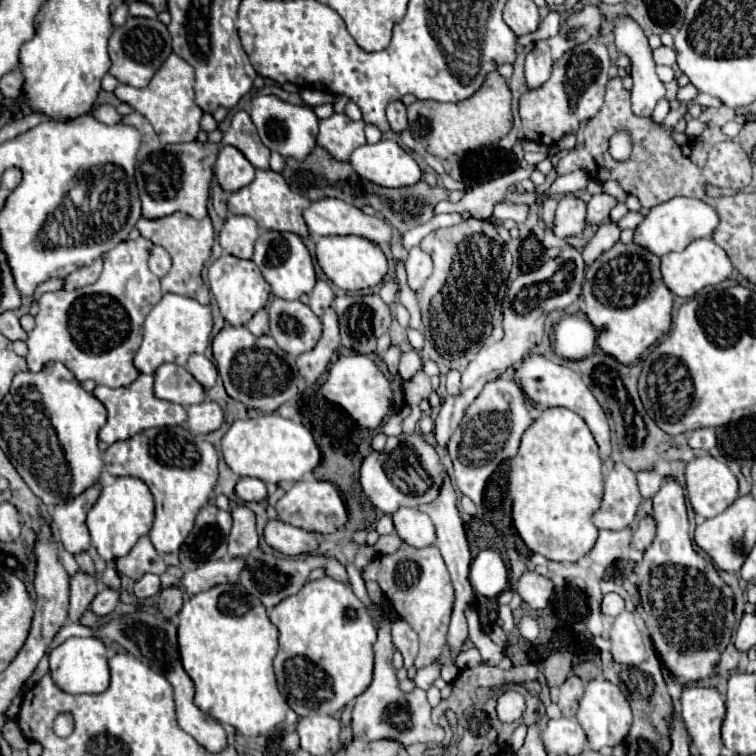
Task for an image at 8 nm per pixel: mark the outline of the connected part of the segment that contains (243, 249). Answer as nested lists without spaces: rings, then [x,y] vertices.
[[[227,214],[227,220],[219,232],[219,242],[227,254],[233,254],[237,258],[251,258],[257,236],[259,228],[253,218],[241,214]]]

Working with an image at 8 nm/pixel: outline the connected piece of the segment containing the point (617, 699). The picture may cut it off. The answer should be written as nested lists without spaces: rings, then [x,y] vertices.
[[[597,676],[585,688],[585,694],[583,694],[583,698],[579,702],[579,710],[577,710],[577,720],[587,734],[589,746],[593,750],[601,750],[605,746],[609,746],[609,748],[617,746],[627,736],[631,722],[633,722],[633,714],[631,714],[627,698],[621,694],[619,686],[611,684],[603,676]]]

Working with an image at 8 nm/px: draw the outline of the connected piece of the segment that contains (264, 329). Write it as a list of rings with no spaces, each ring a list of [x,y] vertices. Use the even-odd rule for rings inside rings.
[[[259,310],[259,312],[245,324],[245,328],[247,328],[253,336],[269,334],[269,318],[267,318],[267,310]]]

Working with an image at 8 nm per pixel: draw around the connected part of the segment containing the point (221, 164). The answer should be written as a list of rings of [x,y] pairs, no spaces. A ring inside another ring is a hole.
[[[223,146],[217,156],[215,176],[223,190],[239,190],[253,182],[255,168],[235,146]]]

